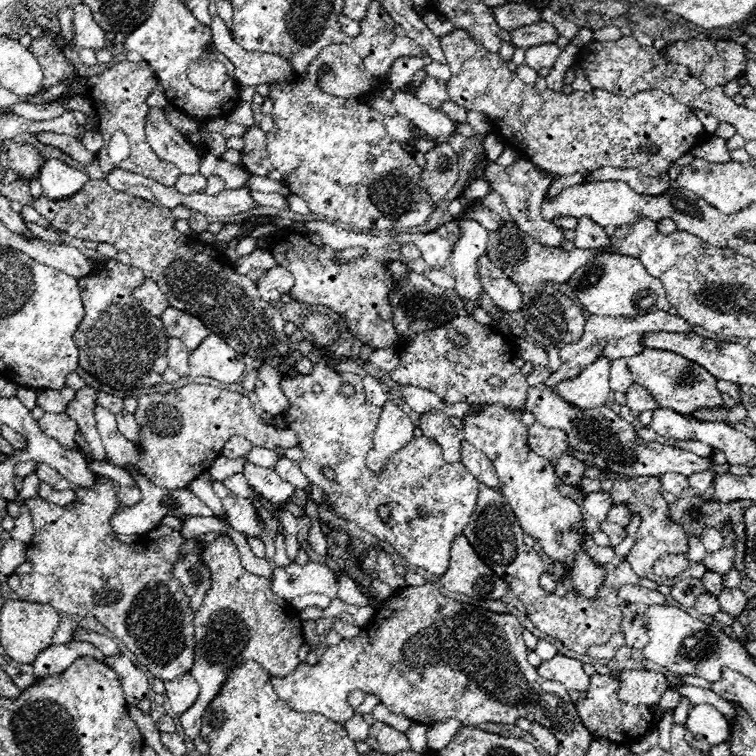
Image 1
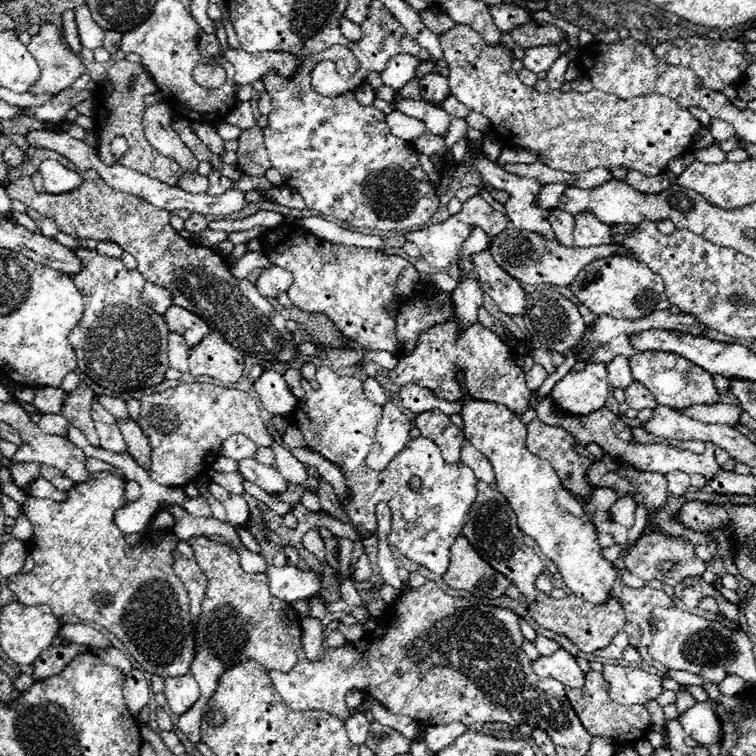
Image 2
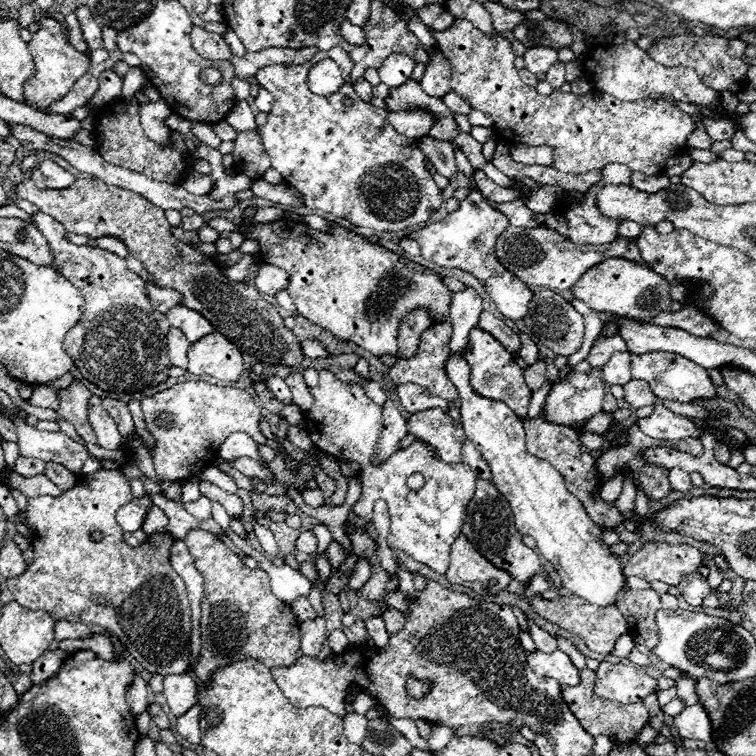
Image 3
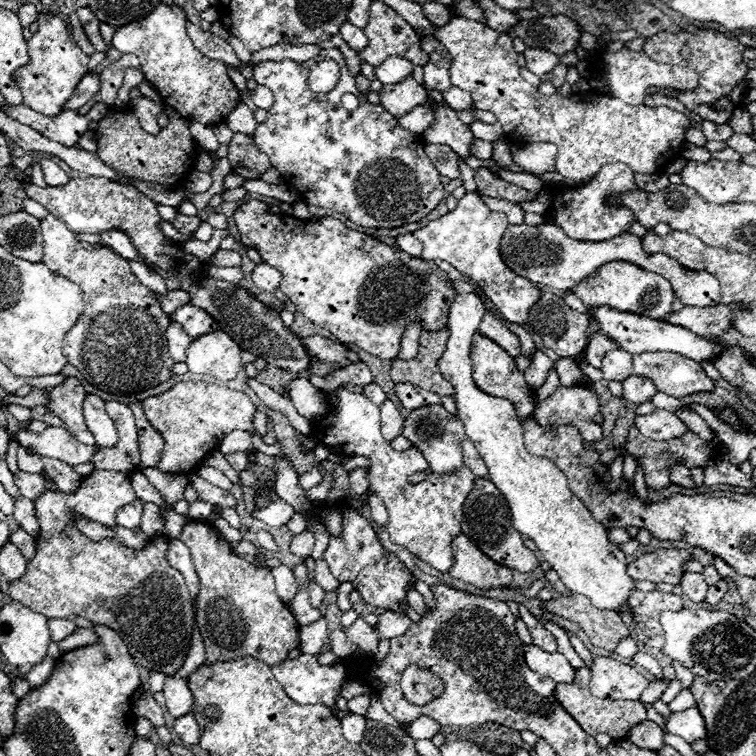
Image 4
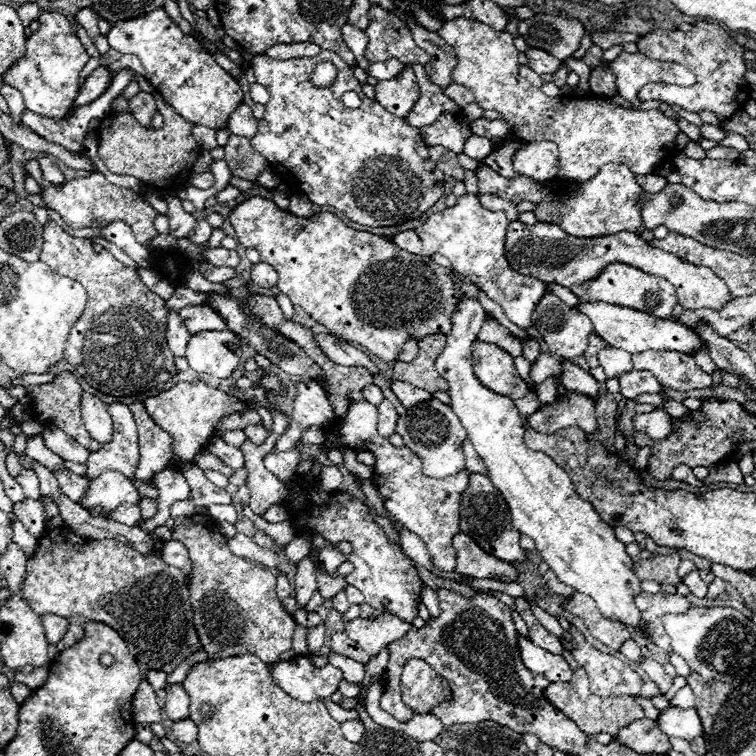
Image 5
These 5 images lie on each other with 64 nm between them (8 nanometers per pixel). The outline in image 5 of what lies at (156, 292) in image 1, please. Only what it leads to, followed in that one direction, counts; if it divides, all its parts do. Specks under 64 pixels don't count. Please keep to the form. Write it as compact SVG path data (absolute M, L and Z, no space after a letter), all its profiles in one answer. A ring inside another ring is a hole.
M178 286L178 288L174 290L174 294L166 300L166 308L168 308L168 310L180 310L180 308L184 308L184 306L204 304L204 300L206 300L206 294L194 292L194 290L186 288L186 286Z

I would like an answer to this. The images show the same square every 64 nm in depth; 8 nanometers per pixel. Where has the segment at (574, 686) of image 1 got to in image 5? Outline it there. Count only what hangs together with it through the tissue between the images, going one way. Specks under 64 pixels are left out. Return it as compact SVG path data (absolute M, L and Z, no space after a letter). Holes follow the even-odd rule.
M520 636L520 654L524 666L536 674L546 676L550 682L568 682L572 678L572 668L560 654L552 654L544 648L538 648L528 638Z

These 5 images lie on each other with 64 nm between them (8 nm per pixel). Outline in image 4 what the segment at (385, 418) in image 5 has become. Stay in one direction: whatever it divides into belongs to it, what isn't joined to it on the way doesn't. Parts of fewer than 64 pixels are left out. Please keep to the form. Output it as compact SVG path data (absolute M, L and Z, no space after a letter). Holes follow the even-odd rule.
M386 400L386 402L380 406L380 424L382 424L382 436L384 436L384 440L388 440L388 442L392 442L396 436L402 434L404 418L402 418L400 412L396 410L394 402Z

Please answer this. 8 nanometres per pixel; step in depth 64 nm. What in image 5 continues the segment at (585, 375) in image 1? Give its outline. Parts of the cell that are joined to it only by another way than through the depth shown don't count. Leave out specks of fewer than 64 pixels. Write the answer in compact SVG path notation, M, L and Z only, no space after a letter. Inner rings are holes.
M566 392L564 396L556 396L556 400L552 404L542 404L542 408L534 414L528 416L528 424L534 430L540 430L544 434L554 434L560 428L566 426L578 426L582 428L586 434L594 434L598 432L598 422L596 422L596 402L586 396L586 394L578 394L578 392Z

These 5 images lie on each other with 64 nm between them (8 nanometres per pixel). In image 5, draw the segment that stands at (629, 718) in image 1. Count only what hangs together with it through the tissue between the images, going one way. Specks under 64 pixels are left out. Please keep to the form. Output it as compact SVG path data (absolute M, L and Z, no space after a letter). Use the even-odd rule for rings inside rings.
M576 668L572 674L570 682L560 682L560 684L550 684L544 692L552 706L560 708L572 722L578 724L582 732L588 732L590 736L596 736L600 732L608 732L616 736L620 728L632 724L634 720L644 718L644 710L638 706L638 702L630 696L614 696L614 698L600 698L588 690L588 674L584 668Z

